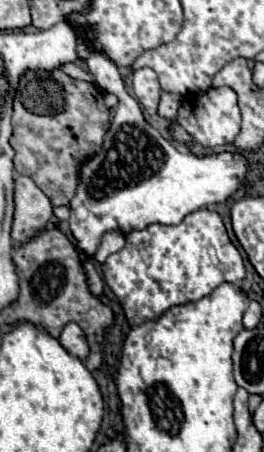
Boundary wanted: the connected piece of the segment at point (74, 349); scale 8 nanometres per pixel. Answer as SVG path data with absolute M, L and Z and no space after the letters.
M68 324L68 326L62 330L60 344L62 344L72 356L76 356L76 358L80 358L80 360L86 360L86 356L88 356L88 344L86 344L86 336L84 336L84 332L80 330L80 326Z

